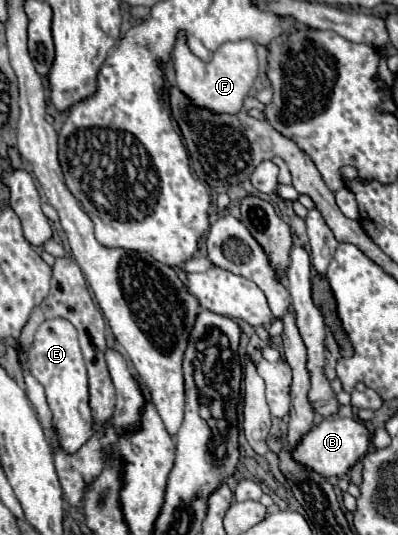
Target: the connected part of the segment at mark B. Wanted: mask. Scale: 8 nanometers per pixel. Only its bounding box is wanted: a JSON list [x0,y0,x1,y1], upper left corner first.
[291,417,371,477]

